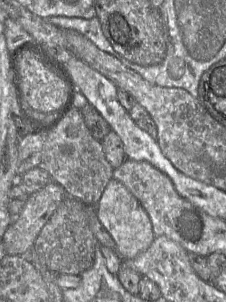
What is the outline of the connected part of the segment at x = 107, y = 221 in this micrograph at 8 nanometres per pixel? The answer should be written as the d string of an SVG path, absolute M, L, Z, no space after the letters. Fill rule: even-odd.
M111 179L96 205L101 224L116 243L116 253L123 259L132 259L146 251L155 235L151 220L138 199L118 180Z

